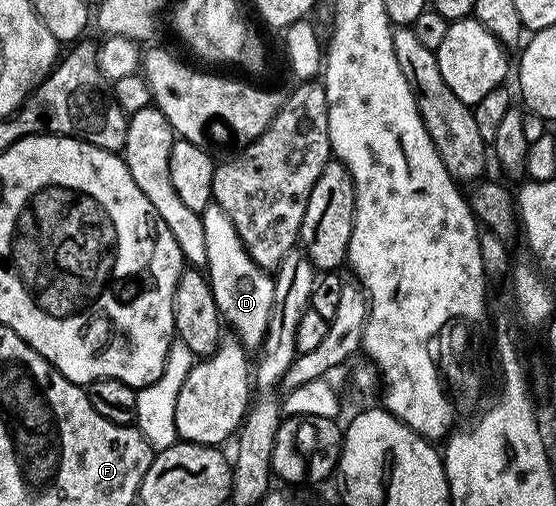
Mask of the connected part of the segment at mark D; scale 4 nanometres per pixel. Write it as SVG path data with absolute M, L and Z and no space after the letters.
M211 204L200 211L200 215L205 241L204 269L221 313L221 321L228 329L229 326L233 329L232 337L246 351L260 351L267 336L267 324L271 324L271 308L275 304L274 275L251 260L243 240L239 240L239 232L235 232L235 224L231 224L231 216L227 216L223 208Z

